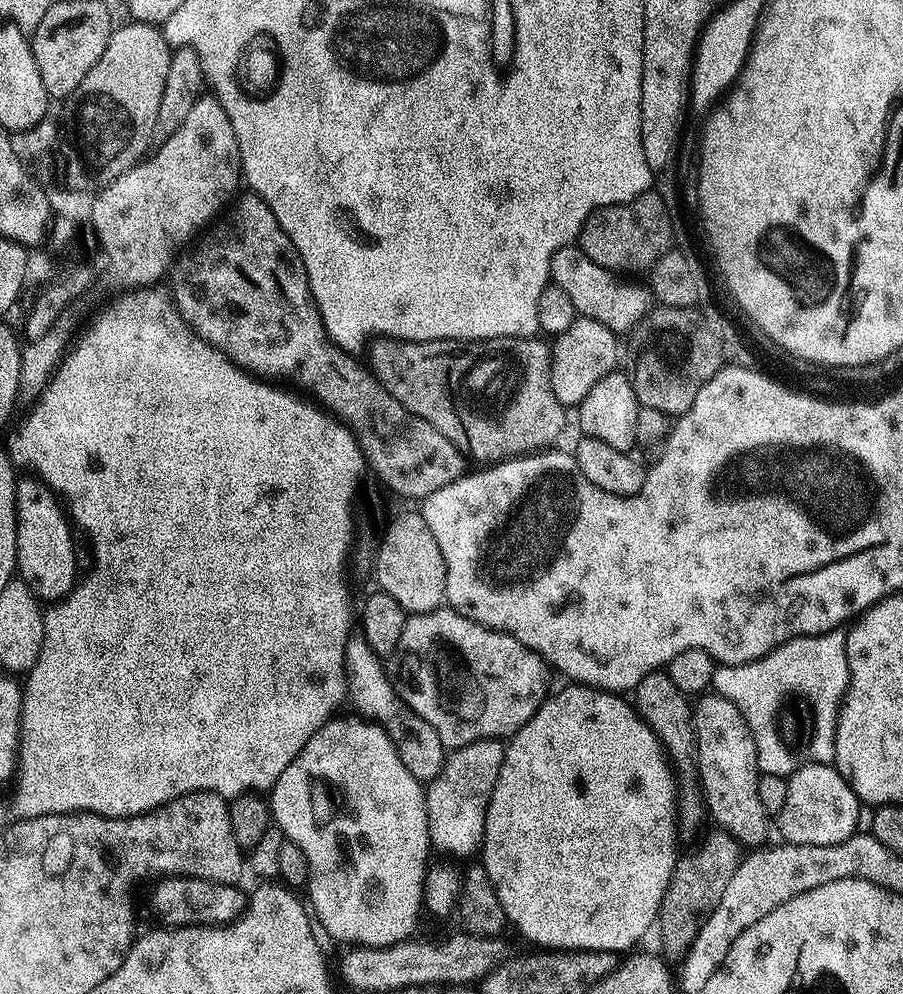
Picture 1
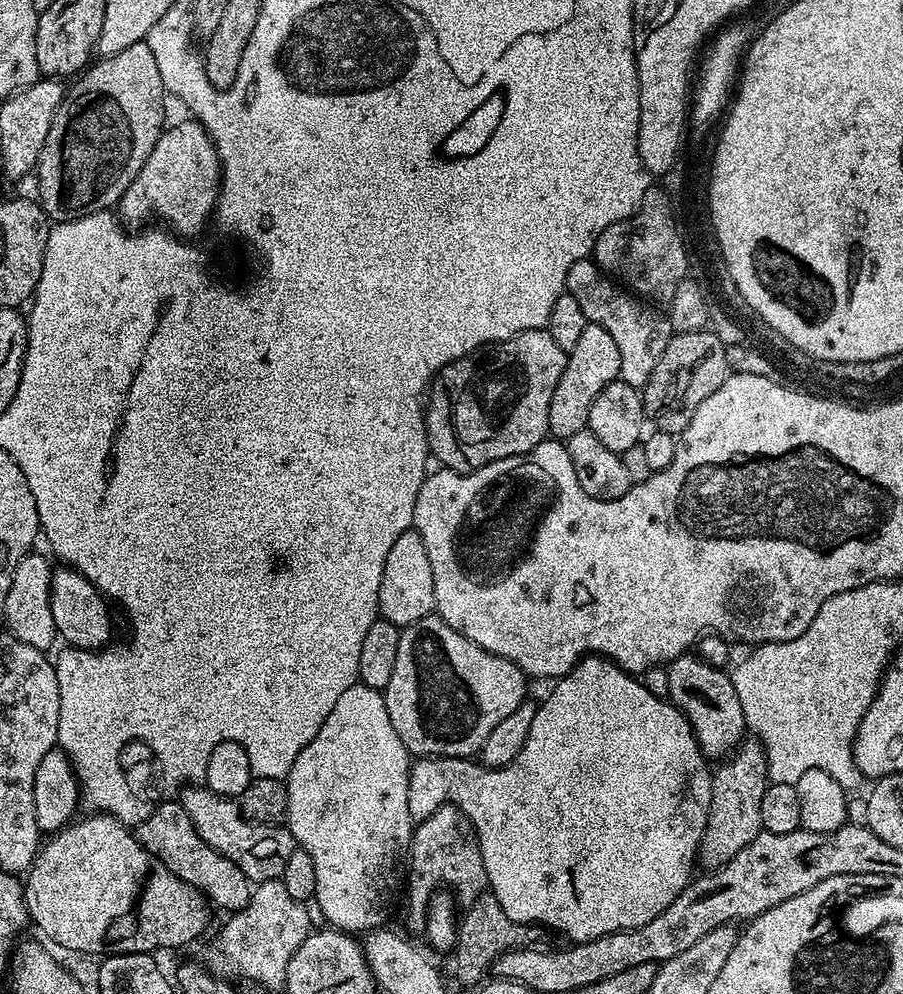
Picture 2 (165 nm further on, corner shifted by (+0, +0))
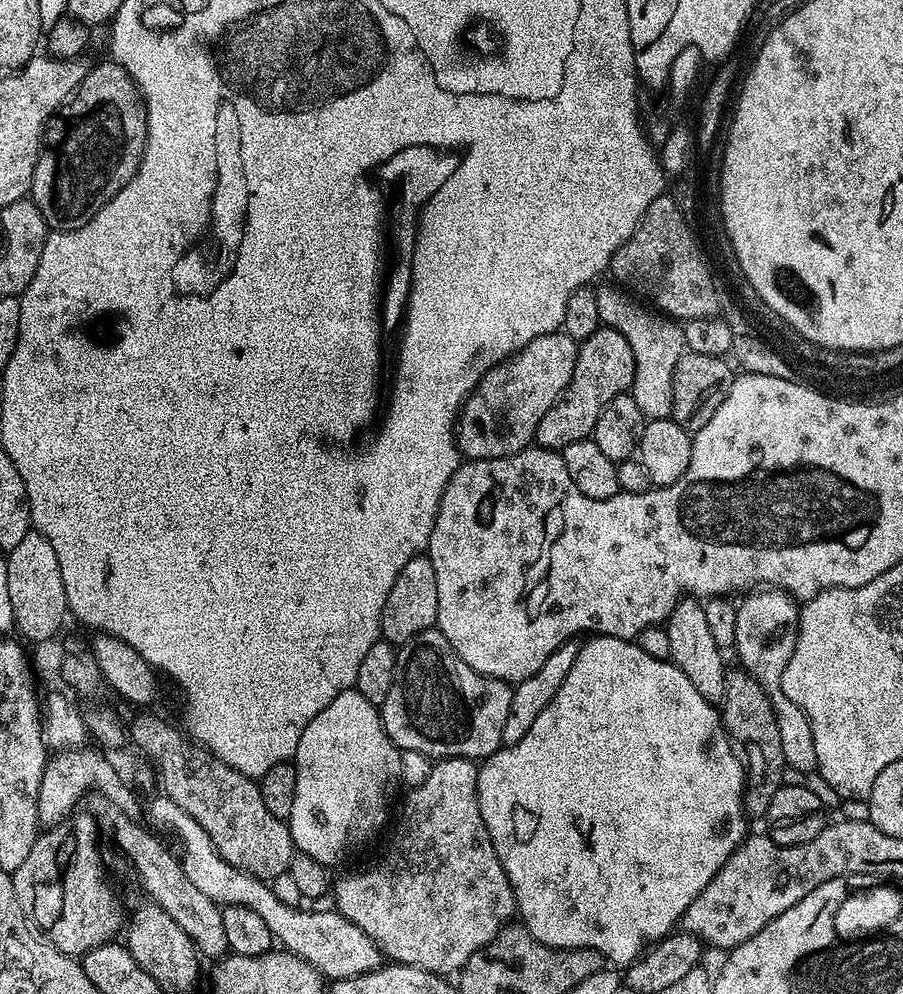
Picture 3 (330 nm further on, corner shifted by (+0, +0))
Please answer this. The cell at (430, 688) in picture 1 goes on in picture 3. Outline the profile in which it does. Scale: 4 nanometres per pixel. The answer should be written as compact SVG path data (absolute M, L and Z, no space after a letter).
M430 627L399 645L394 686L382 705L384 729L405 753L436 756L432 758L465 756L480 762L502 746L502 726L510 714L512 690L513 685L504 680L483 676L466 666L454 646Z

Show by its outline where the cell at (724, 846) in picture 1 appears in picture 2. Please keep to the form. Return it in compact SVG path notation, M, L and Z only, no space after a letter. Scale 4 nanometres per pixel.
M745 738L732 749L723 762L717 763L710 790L710 806L706 818L706 830L702 834L698 864L701 869L721 868L738 850L746 850L763 829L762 796L769 786L766 754L759 740Z

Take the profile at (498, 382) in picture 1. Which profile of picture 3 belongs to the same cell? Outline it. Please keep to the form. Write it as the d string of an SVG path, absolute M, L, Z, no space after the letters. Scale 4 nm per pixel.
M563 330L534 338L522 350L496 364L468 395L456 421L456 445L468 460L513 456L535 441L538 422L566 390L574 374L578 342Z

